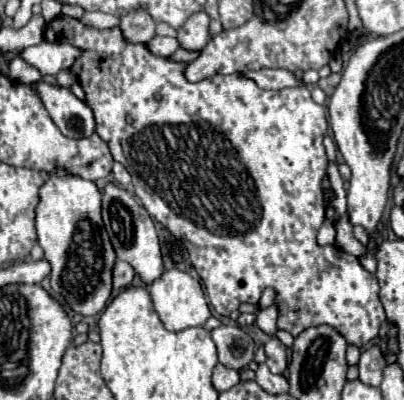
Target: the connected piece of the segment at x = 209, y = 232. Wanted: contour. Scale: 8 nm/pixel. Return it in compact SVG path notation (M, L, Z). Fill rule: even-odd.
M57 16L55 20L51 20L45 26L43 36L45 36L45 42L73 44L75 48L81 50L81 56L73 62L69 72L73 72L73 76L81 84L81 88L85 92L85 102L95 114L97 134L107 142L113 160L123 164L125 168L129 168L129 174L133 178L135 196L141 200L145 210L157 222L161 222L177 240L181 240L185 244L189 258L205 284L207 296L209 296L213 308L221 316L229 316L233 310L237 310L239 302L249 302L249 304L259 302L261 292L265 288L273 288L275 290L275 306L279 310L277 328L289 332L293 338L297 338L305 328L313 328L313 326L321 326L321 324L335 328L347 340L347 344L357 346L357 348L371 344L379 336L379 330L387 320L385 320L385 308L381 308L379 284L377 284L375 274L369 274L359 264L357 256L347 254L339 246L319 246L317 244L317 232L325 220L321 178L327 172L327 154L325 154L325 146L323 146L323 134L327 134L329 126L327 126L327 118L325 118L325 108L311 100L307 86L283 88L283 90L263 90L263 88L257 88L257 84L253 84L253 80L249 80L243 74L229 74L229 76L217 74L217 76L211 76L211 78L205 78L205 80L193 84L193 82L185 80L185 62L173 62L171 58L155 56L149 52L149 48L145 44L131 44L129 40L123 38L123 32L119 26L99 30L99 28L85 26L81 20L69 18L69 16ZM127 116L133 118L131 124L127 122Z

